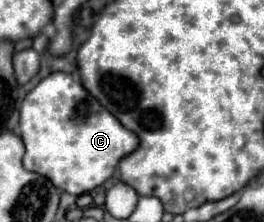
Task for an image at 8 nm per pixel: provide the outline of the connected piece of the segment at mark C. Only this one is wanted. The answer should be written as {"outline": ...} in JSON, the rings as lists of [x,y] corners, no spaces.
{"outline":[[[52,73],[22,101],[20,137],[26,145],[24,167],[48,177],[70,195],[84,195],[108,181],[120,159],[136,151],[140,141],[70,73]]]}

